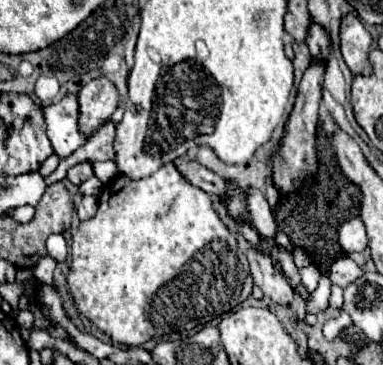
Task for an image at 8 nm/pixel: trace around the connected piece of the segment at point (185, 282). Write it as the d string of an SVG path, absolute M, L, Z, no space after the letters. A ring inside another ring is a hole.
M173 163L163 165L159 171L155 171L149 177L143 177L139 181L129 181L123 175L115 175L109 183L103 185L103 191L99 195L97 215L89 221L81 221L71 239L71 265L69 265L69 273L67 273L67 289L73 297L73 303L83 317L87 317L97 329L107 331L107 335L115 343L121 343L121 345L143 345L145 341L169 335L171 331L189 331L189 329L195 329L197 325L205 325L213 319L219 319L221 315L239 307L251 295L251 287L253 287L253 279L249 273L249 261L247 261L245 253L239 249L237 235L219 219L219 215L213 209L211 197L203 189L191 185L189 181L183 181L183 177L179 177L179 173L175 173ZM155 293L157 293L157 323L151 317L151 303L153 303Z

